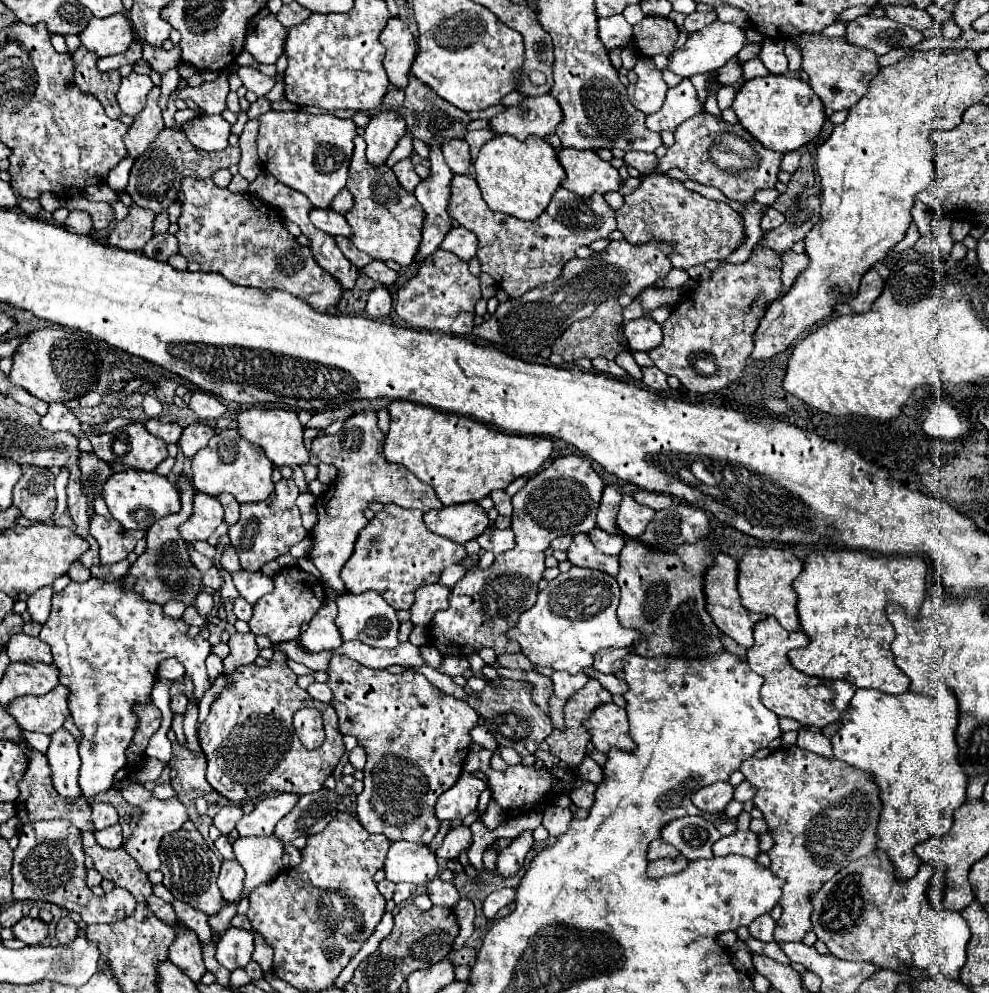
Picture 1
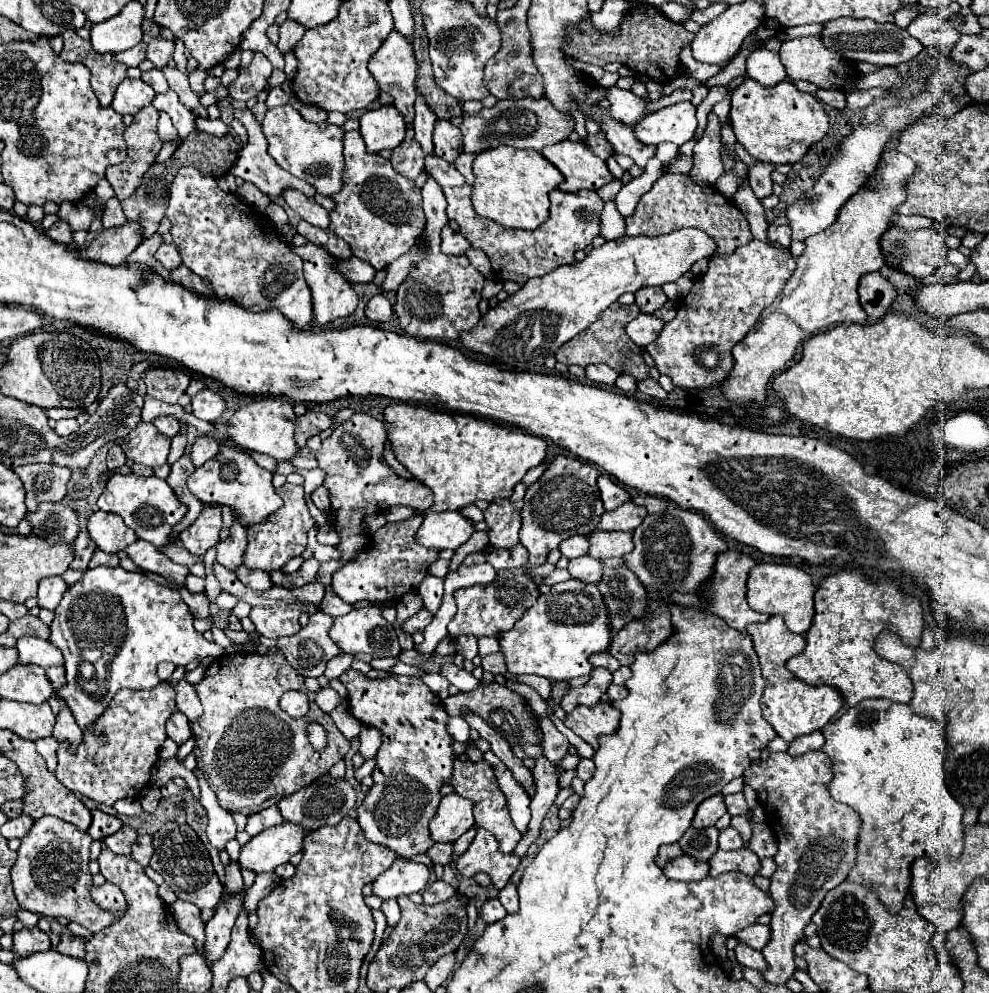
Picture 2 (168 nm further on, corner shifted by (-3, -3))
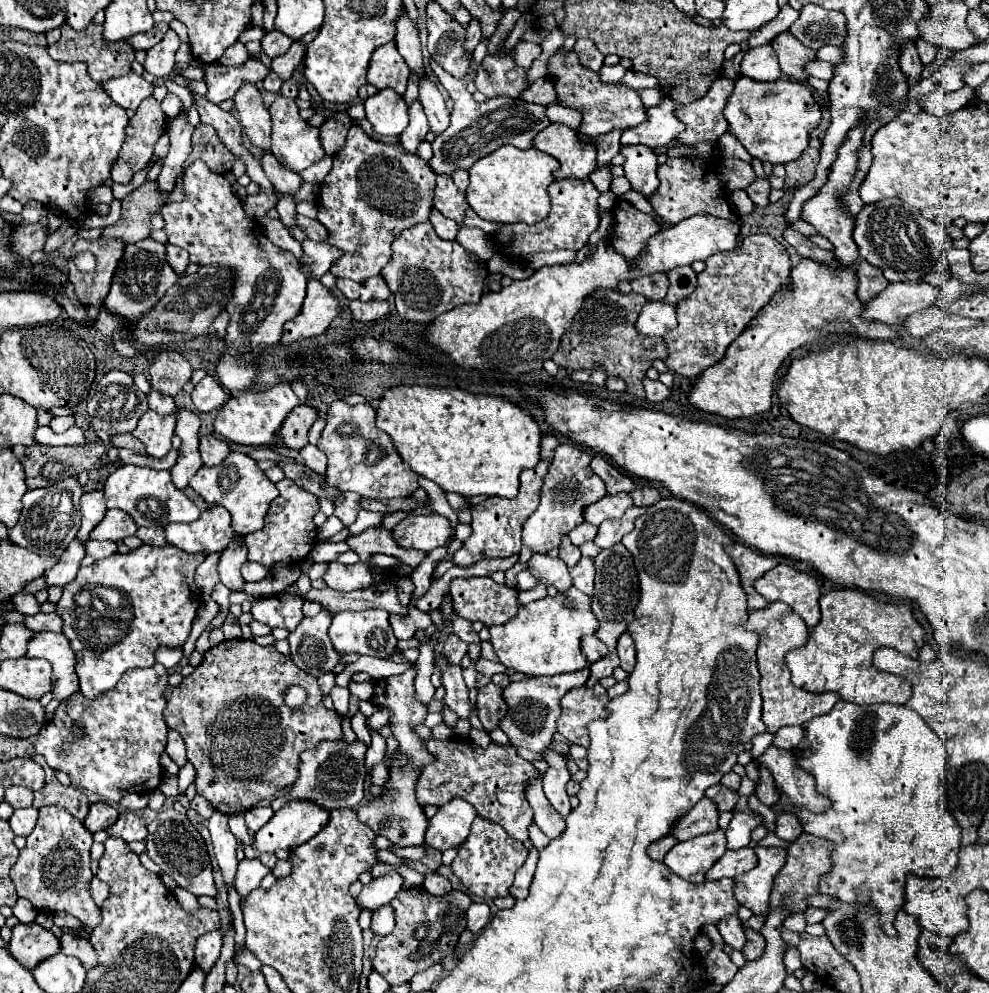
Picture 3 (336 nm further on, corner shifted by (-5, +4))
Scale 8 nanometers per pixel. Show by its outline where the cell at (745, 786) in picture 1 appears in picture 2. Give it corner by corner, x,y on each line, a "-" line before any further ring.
742,793
724,795
724,803
726,803
726,809
728,809
728,813
730,813
732,817
748,813
748,805
746,805
746,801
744,801
744,795
742,795

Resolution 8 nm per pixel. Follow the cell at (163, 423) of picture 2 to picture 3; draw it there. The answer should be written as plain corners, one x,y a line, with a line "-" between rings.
152,390
150,394
148,394
148,404
150,404
150,410
154,410
156,414
164,414
164,416
168,416
168,414
176,414
176,404
174,404
174,398
168,398
168,396
164,396
164,394
160,394
160,392
156,392
156,390

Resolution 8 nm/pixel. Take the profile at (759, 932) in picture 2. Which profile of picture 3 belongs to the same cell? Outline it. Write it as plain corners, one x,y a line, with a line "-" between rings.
744,928
744,932
746,932
748,942
746,942
742,954
746,956
746,960
756,960
756,958
760,958
760,954
764,952
764,946
766,946
764,936
762,936
760,932
752,930
752,928

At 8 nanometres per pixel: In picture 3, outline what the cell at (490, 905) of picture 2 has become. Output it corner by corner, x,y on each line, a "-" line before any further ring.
474,902
468,908
468,930
472,930
474,934
480,932
490,920
490,906
486,902

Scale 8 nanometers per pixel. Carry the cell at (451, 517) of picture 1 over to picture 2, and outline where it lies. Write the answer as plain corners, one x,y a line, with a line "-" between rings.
442,511
428,513
414,539
432,549
456,549
466,543
472,533
472,521
462,517
458,511

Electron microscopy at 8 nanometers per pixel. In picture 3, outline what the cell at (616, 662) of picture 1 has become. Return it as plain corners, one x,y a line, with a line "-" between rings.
588,636
588,638
584,638
584,642
582,642
582,652
584,652
584,656
588,658
588,662
592,664
592,662
600,660
602,656
606,656
606,654
608,654
608,648
606,648
606,644
600,642
596,636

